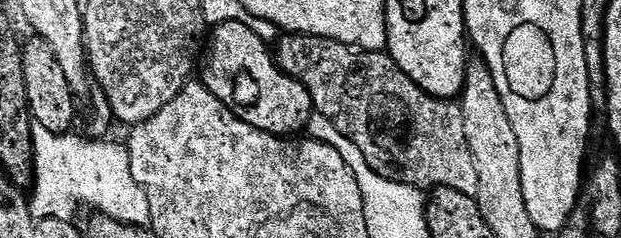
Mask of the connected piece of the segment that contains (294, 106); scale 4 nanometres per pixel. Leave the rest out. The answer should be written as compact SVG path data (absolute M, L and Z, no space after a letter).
M223 22L208 33L203 44L203 55L199 60L199 80L207 90L211 90L211 94L215 94L215 98L219 98L219 102L227 105L243 122L247 122L247 126L269 132L272 136L292 137L300 133L297 131L300 128L302 131L315 115L311 94L307 94L307 90L298 80L291 78L277 65L267 41L243 26L243 22Z

